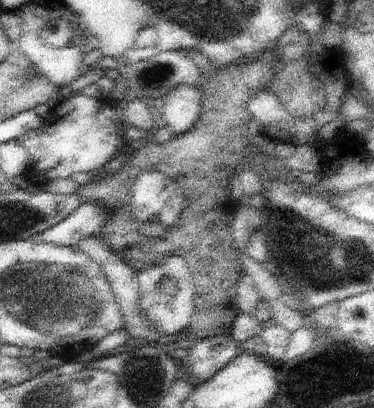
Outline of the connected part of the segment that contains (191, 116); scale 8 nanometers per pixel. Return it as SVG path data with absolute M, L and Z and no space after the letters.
M178 84L161 102L163 117L161 123L172 129L173 135L180 135L195 127L203 108L201 88Z

